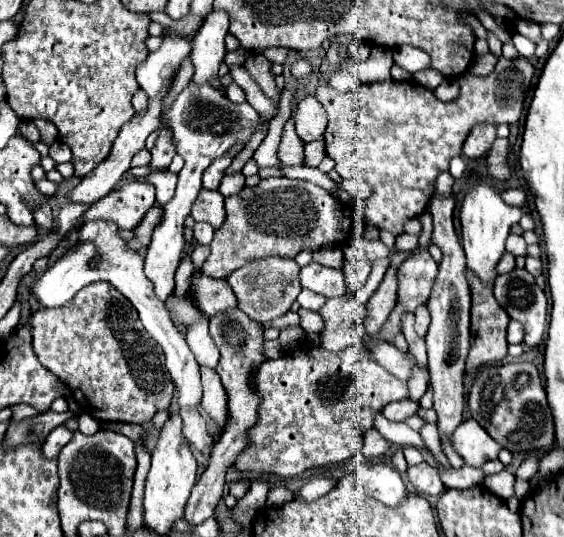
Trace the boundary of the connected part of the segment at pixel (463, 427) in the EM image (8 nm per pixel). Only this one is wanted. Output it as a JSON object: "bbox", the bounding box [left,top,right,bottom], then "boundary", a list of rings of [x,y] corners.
{"bbox":[453,418,501,466],"boundary":[[[473,418],[459,424],[453,434],[453,446],[469,466],[481,466],[487,460],[495,460],[501,444],[495,442]]]}

